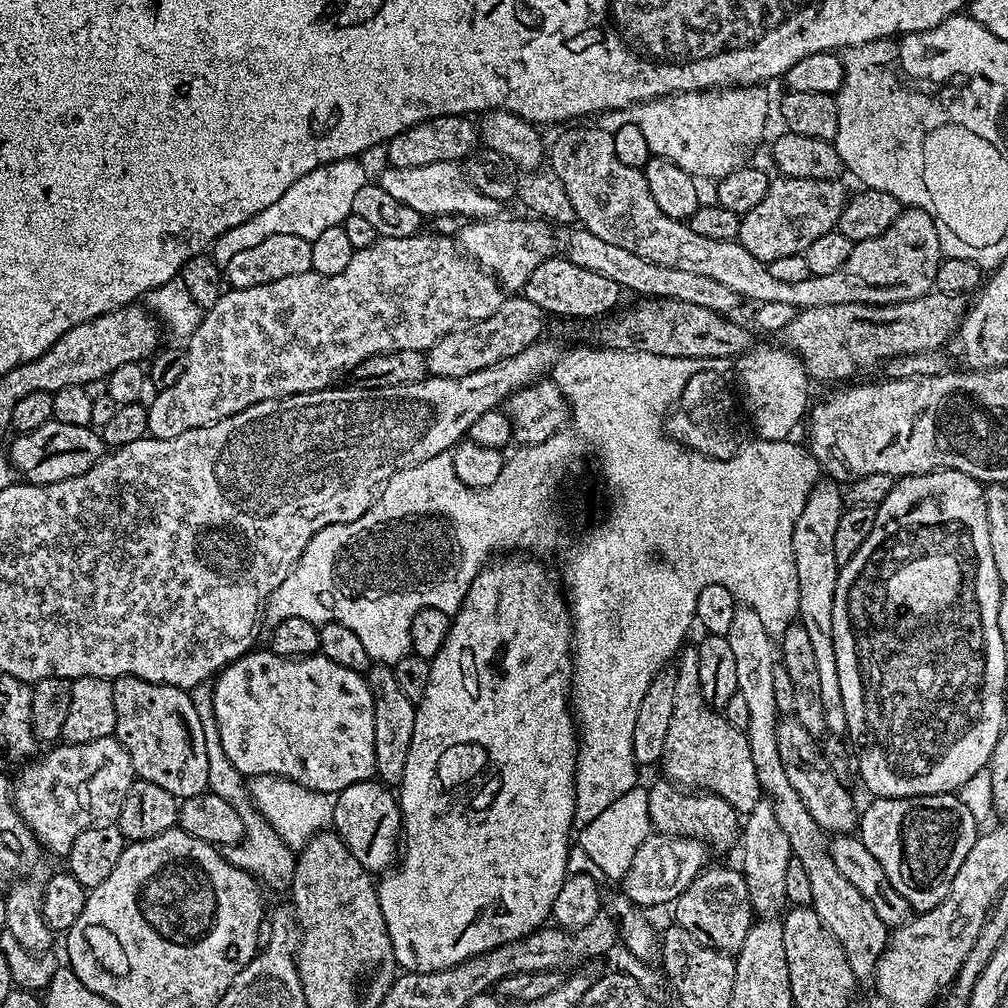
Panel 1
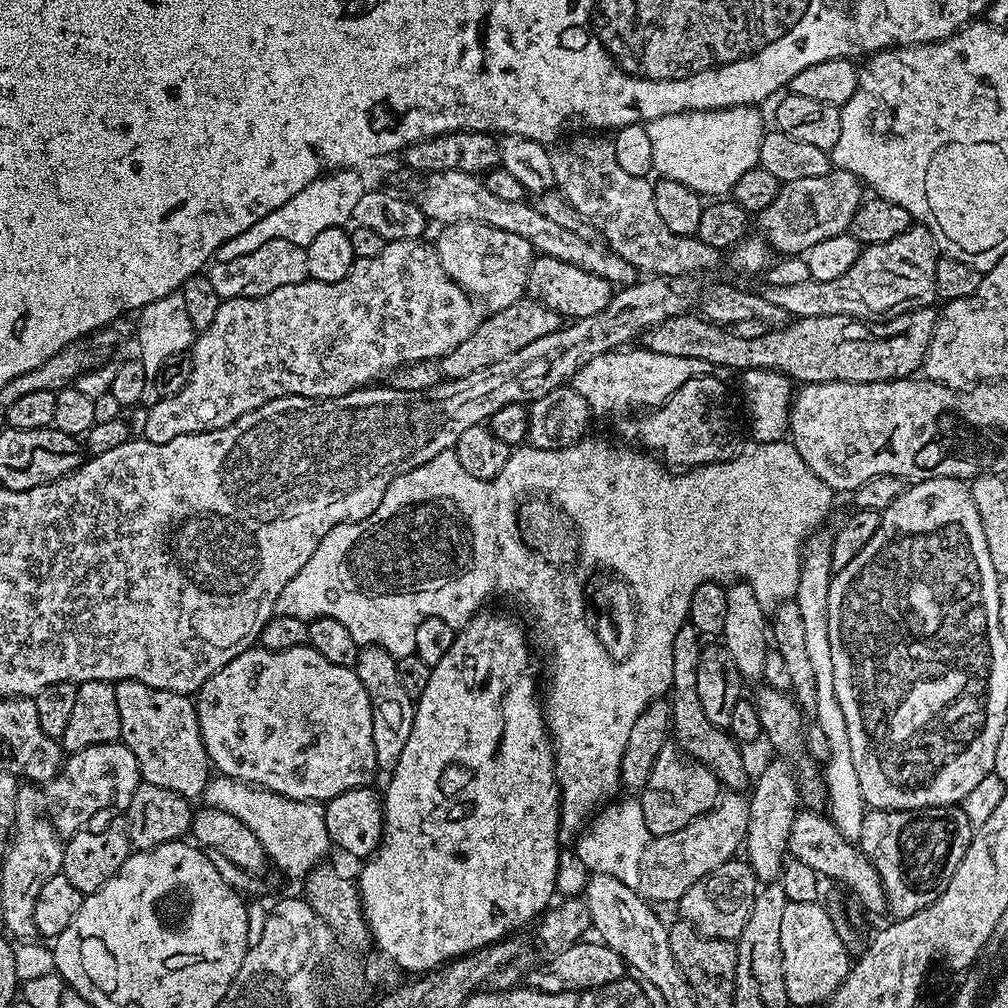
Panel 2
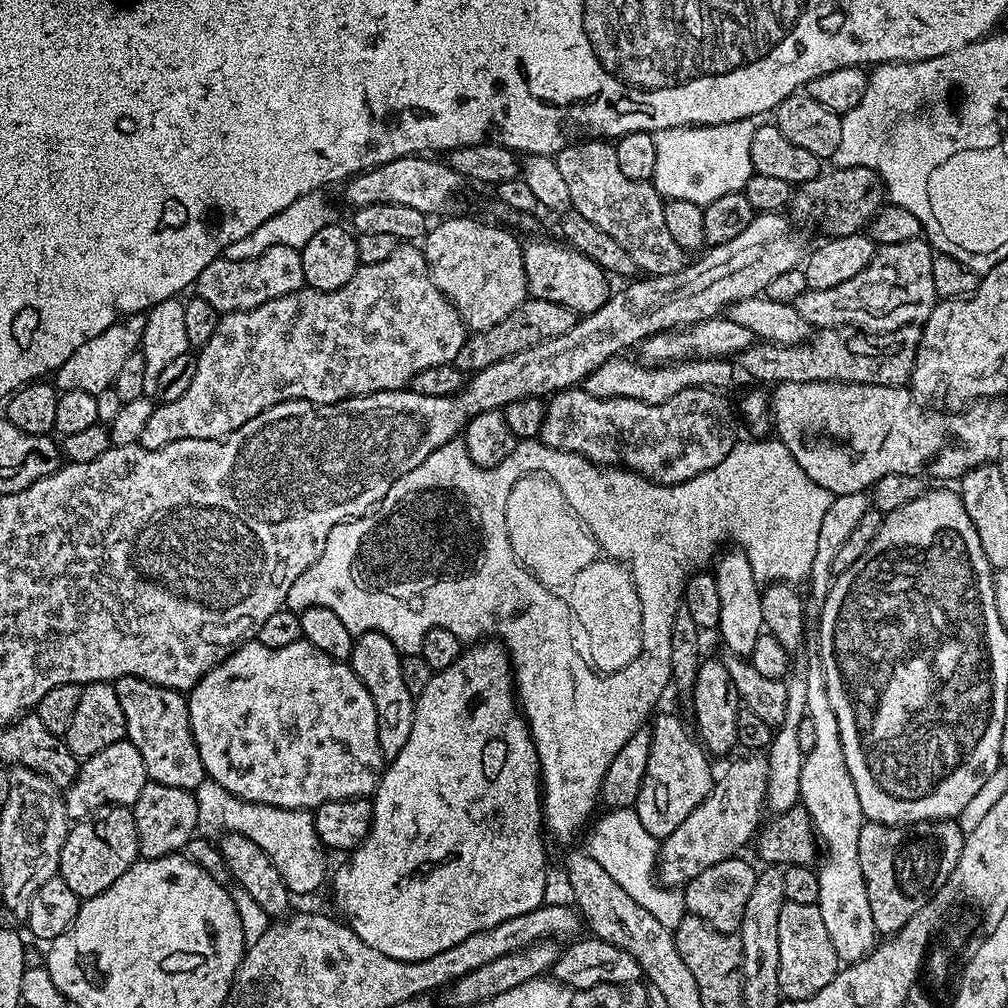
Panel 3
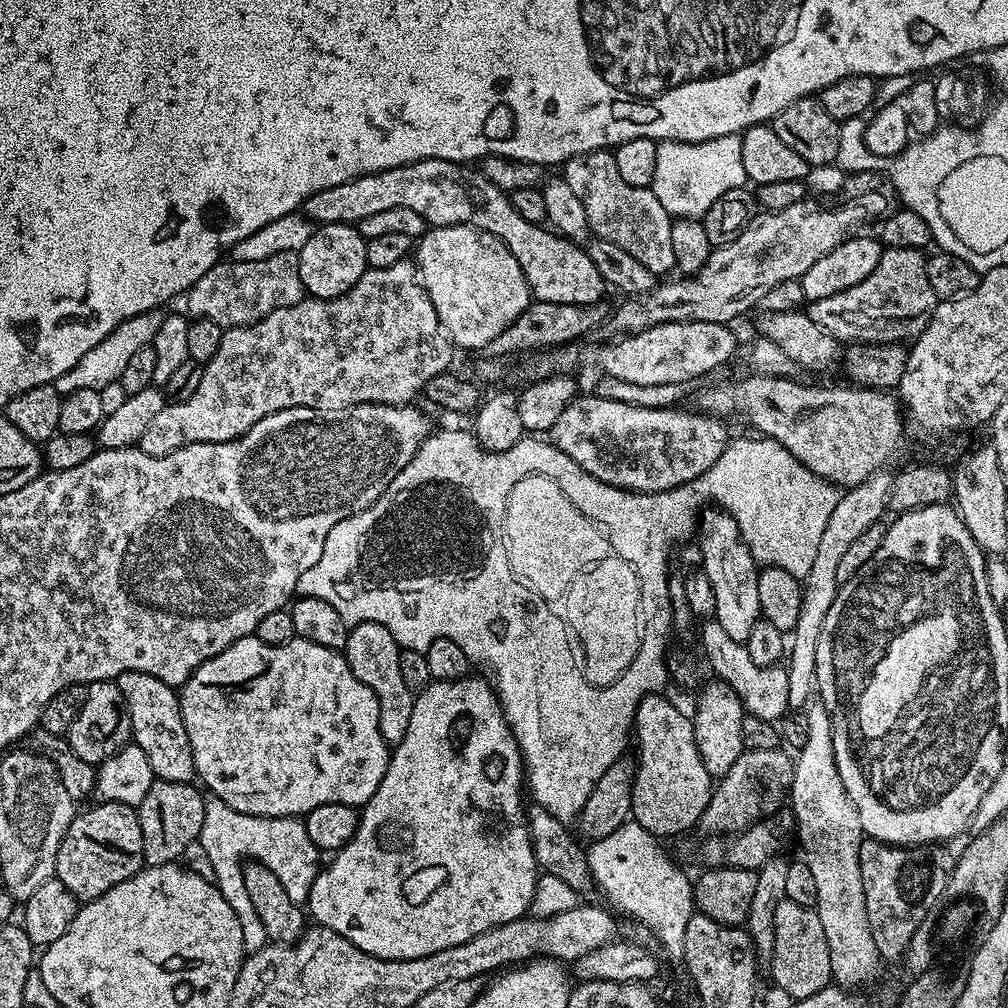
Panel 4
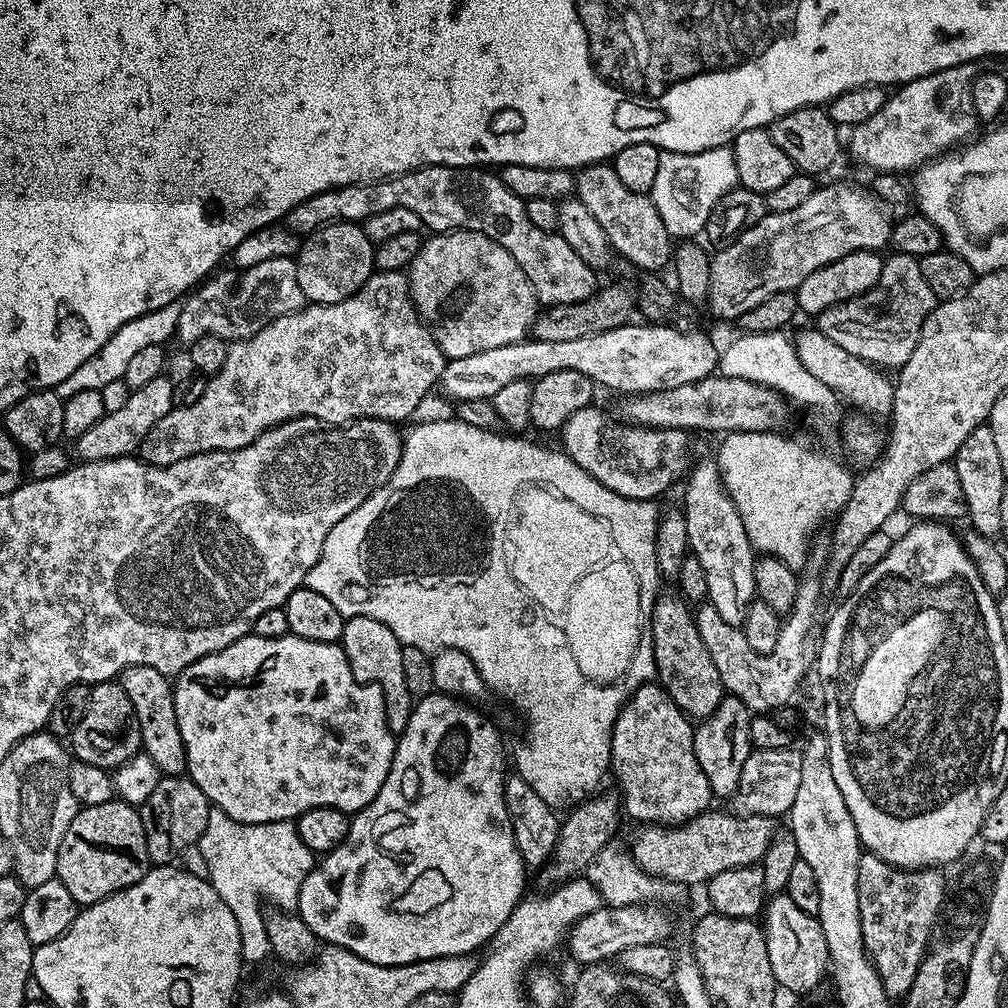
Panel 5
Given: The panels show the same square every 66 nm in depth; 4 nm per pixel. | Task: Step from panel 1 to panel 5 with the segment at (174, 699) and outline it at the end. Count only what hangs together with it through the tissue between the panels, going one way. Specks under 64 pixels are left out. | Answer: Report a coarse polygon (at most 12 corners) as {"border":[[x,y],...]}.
{"border":[[126,666],[118,683],[134,706],[144,753],[161,774],[188,763],[173,681]]}

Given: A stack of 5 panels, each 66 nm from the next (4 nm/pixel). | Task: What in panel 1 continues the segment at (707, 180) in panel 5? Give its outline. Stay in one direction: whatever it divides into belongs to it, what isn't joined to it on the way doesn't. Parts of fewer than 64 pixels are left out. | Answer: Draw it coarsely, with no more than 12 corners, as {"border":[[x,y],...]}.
{"border":[[760,86],[675,92],[603,113],[653,156],[715,182],[764,136]]}

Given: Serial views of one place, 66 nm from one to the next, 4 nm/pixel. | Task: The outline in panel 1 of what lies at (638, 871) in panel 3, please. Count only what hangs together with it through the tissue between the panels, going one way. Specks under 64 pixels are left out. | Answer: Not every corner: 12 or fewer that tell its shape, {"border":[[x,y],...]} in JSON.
{"border":[[637,784],[579,829],[593,867],[621,881],[651,835]]}

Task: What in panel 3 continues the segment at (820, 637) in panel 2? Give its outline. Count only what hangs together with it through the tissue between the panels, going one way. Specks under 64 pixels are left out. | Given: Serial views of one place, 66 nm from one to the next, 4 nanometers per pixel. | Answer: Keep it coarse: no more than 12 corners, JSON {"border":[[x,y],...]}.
{"border":[[819,651],[799,803],[822,845],[816,907],[845,965],[878,943],[858,866],[866,822]]}

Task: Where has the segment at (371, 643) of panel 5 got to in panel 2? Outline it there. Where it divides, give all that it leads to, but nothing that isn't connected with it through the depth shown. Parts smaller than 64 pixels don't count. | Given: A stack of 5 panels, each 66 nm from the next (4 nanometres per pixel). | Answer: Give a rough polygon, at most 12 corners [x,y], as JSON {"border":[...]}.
{"border":[[365,644],[356,677],[368,692],[374,758],[390,774],[414,730],[397,657]]}

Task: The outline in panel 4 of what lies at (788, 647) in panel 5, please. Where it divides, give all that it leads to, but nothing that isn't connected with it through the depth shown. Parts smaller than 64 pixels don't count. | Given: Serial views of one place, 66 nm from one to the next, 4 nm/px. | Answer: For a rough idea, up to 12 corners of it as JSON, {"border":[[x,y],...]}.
{"border":[[715,618],[698,640],[745,713],[779,721],[789,711],[784,666],[758,666]]}

